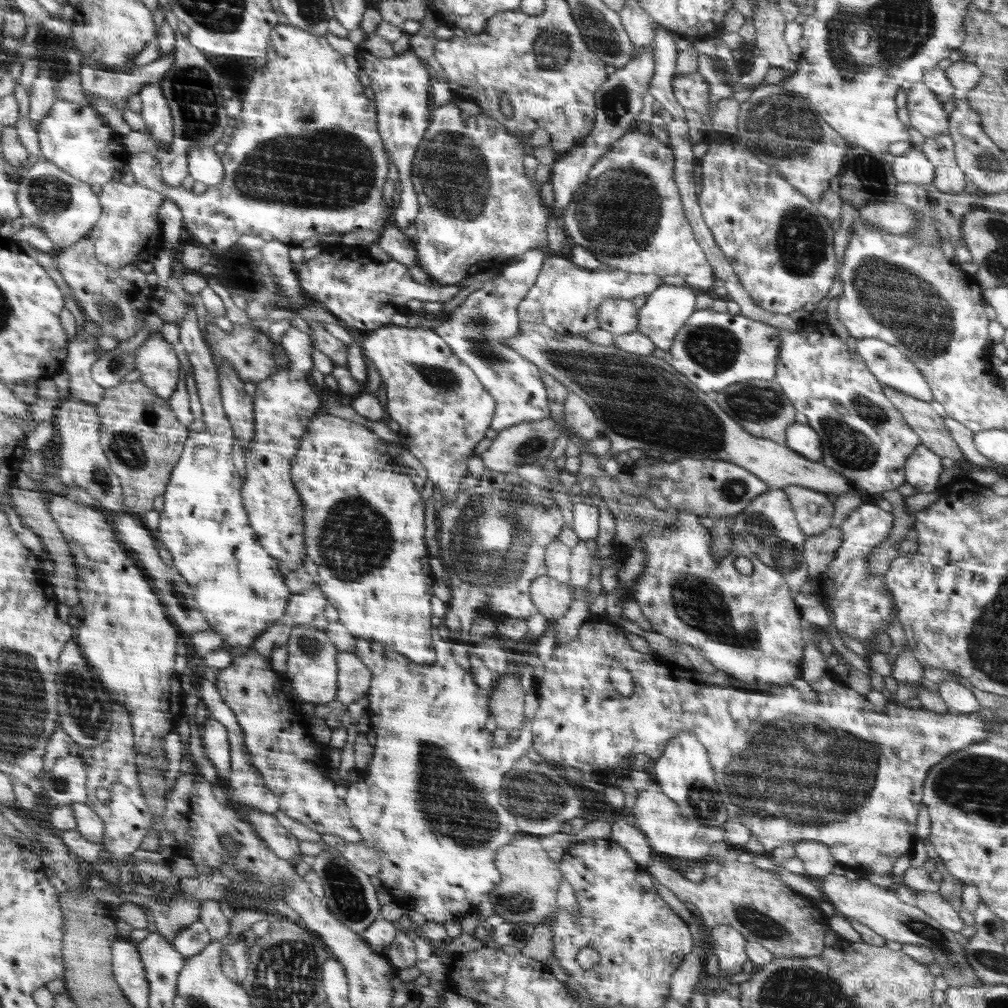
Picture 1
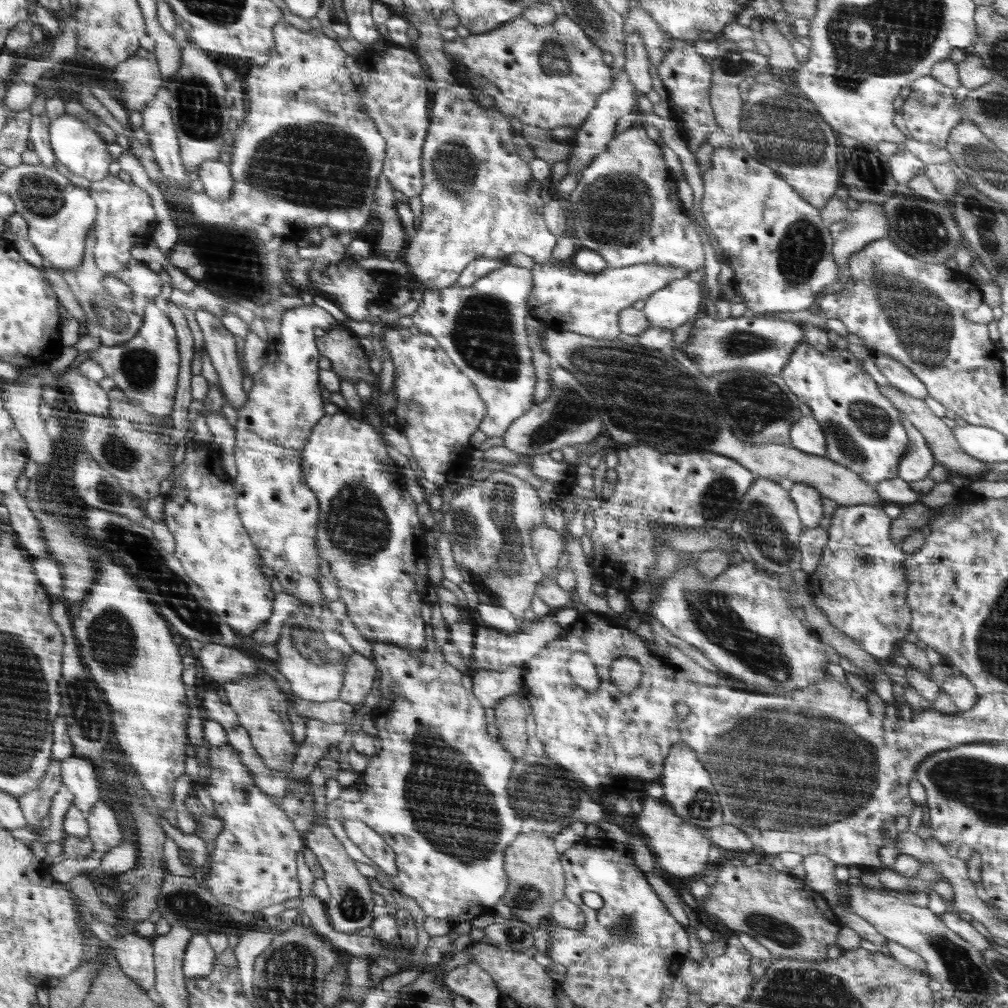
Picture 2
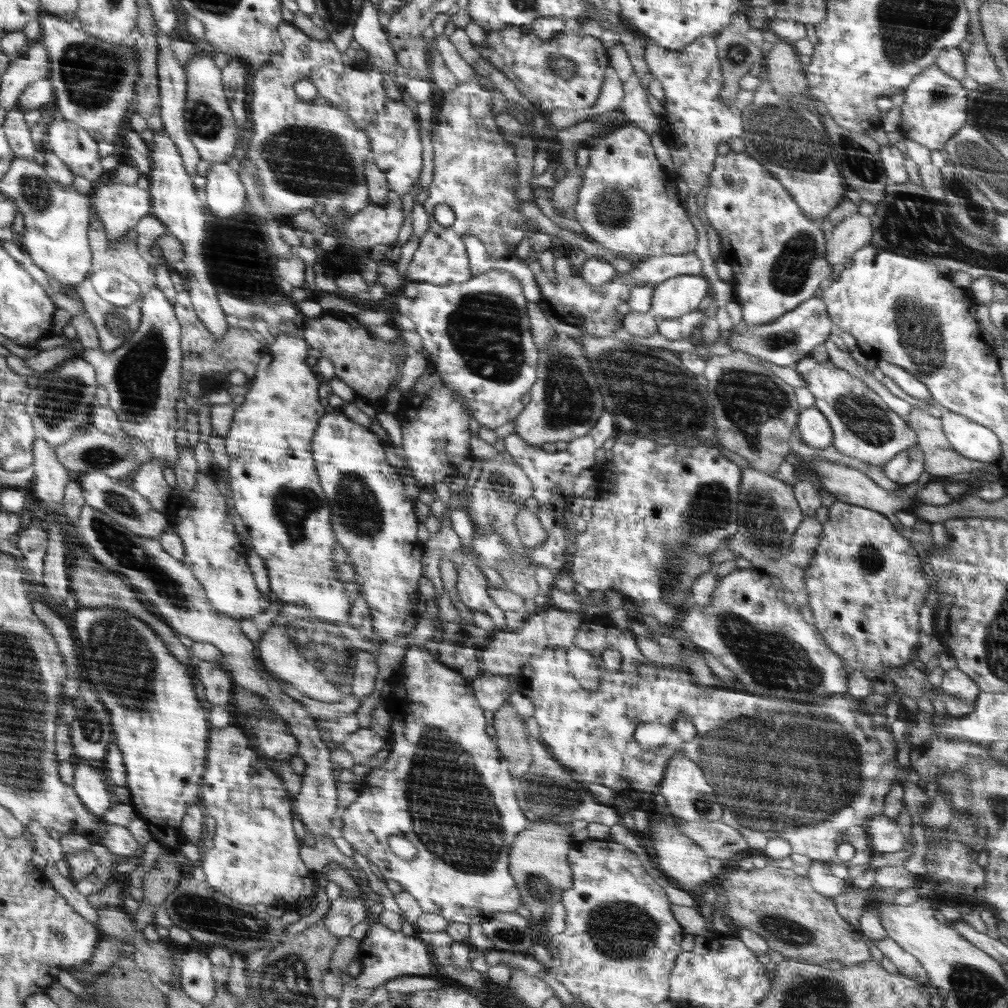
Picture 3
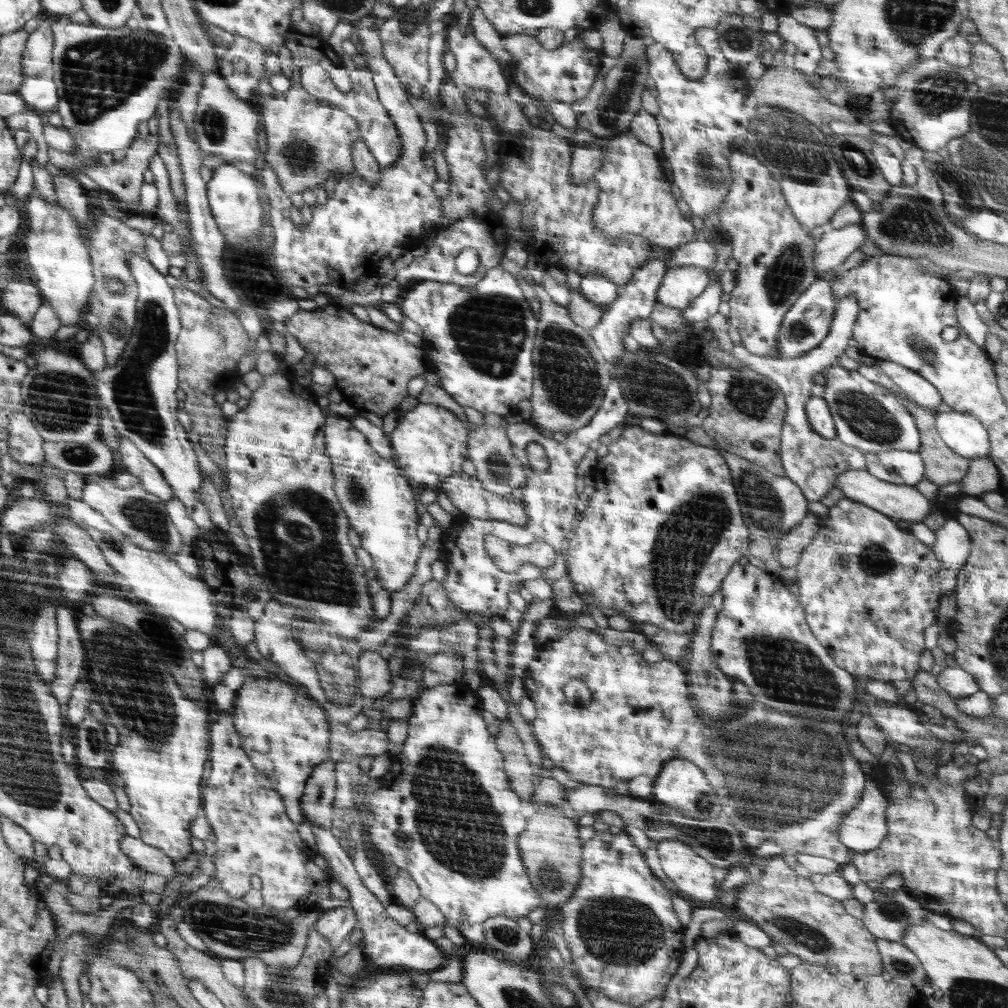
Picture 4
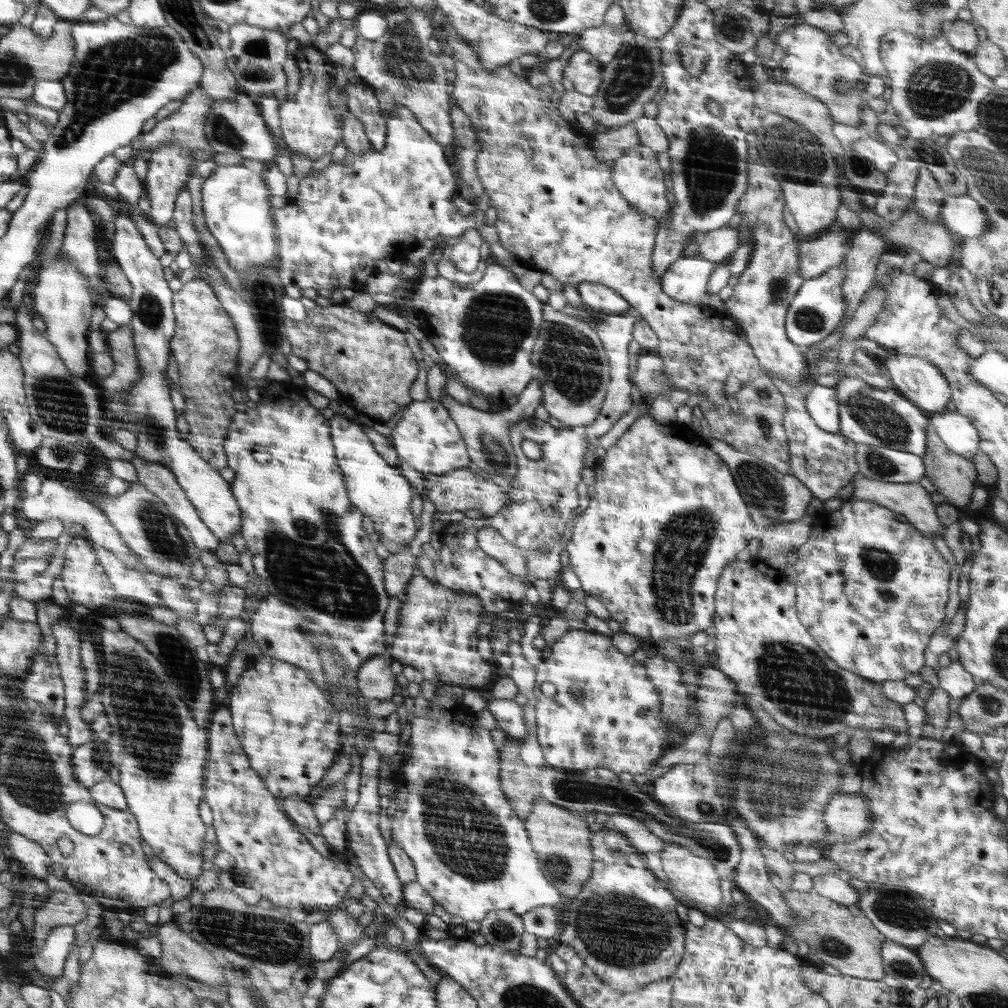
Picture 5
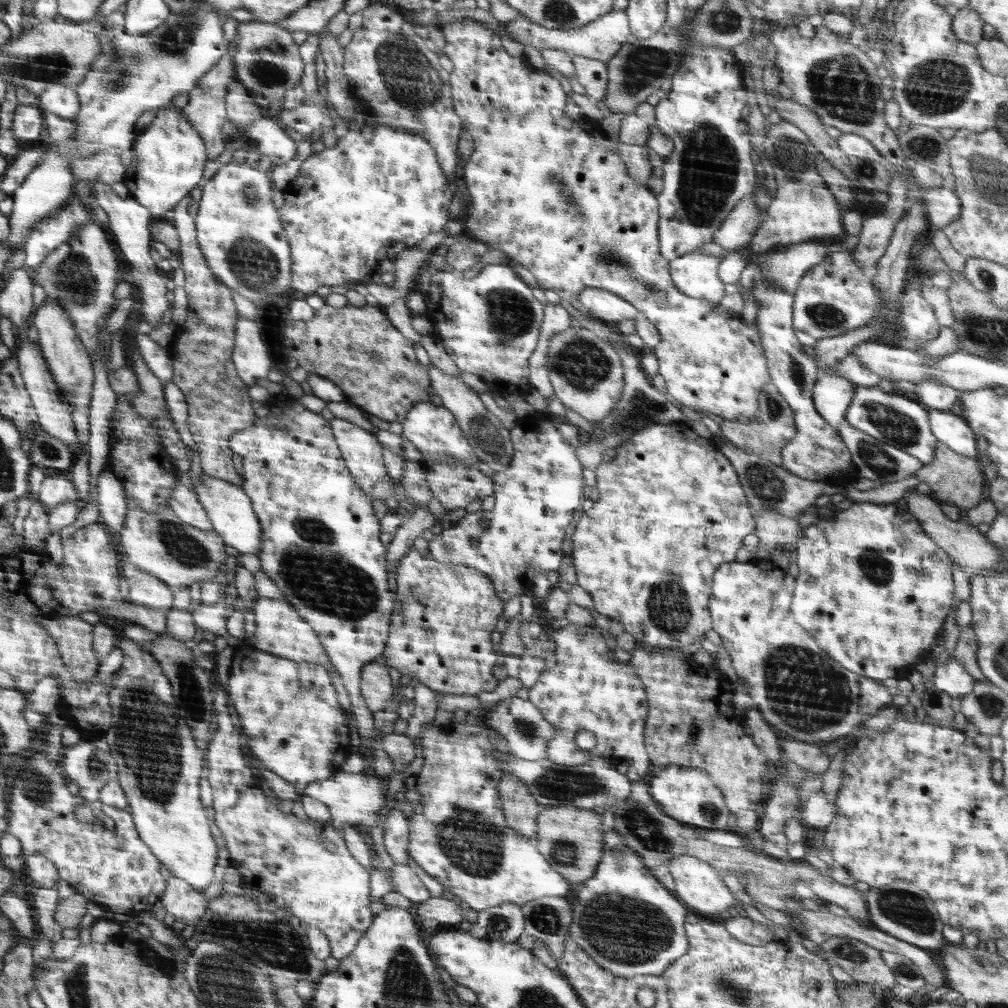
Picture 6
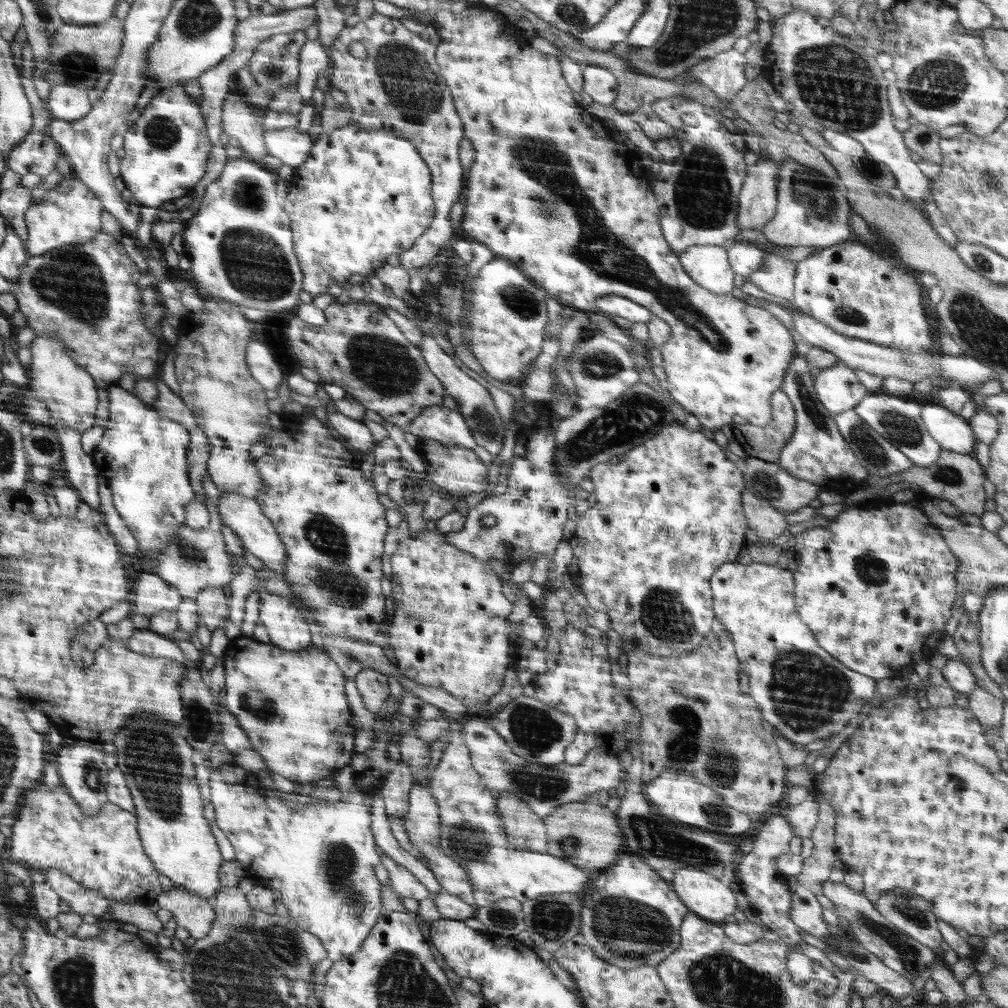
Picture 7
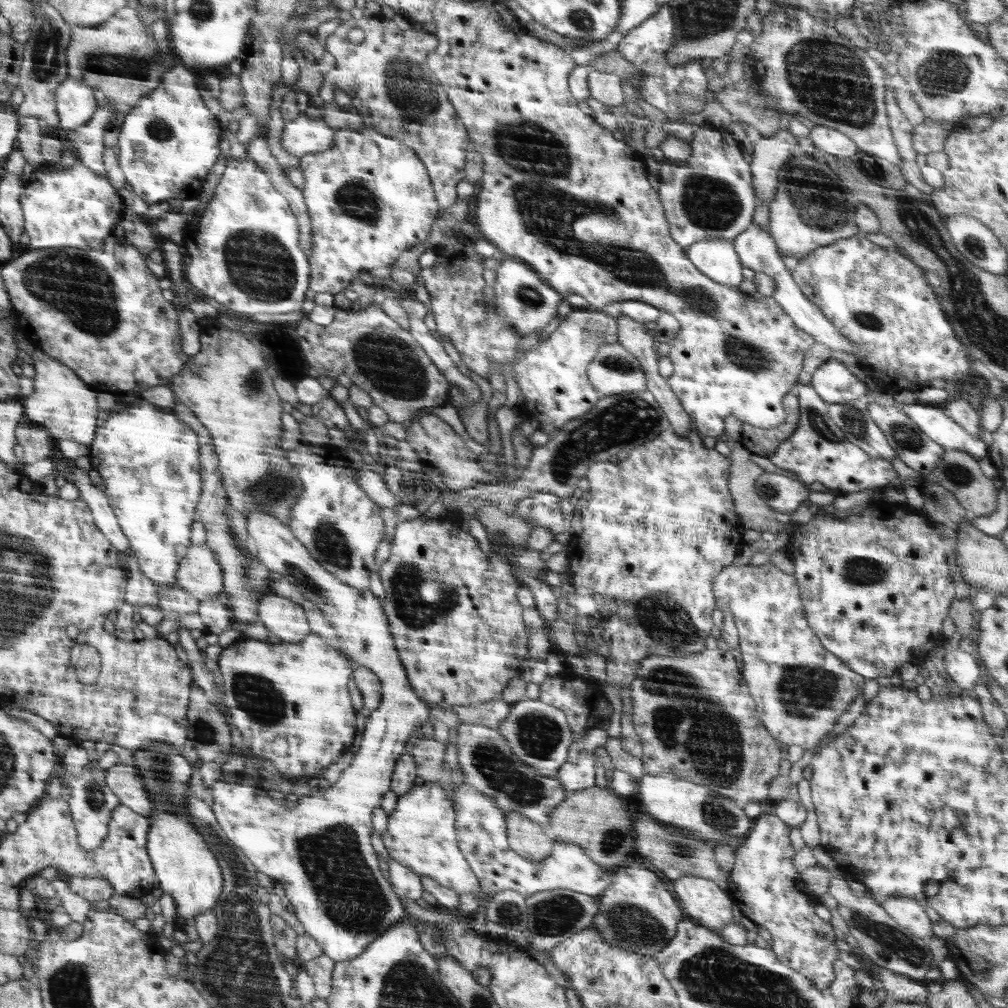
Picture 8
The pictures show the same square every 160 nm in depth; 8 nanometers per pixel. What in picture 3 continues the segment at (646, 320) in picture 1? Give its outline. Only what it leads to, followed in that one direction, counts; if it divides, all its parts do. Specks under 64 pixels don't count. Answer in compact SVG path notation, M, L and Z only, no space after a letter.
M681 275L670 278L654 287L651 308L660 318L678 318L698 309L702 299L711 293L710 282L702 275Z

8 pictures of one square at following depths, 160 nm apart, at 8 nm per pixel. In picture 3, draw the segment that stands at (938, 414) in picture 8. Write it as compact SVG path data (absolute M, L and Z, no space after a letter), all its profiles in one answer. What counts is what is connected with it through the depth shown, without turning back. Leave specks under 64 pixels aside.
M948 410L943 412L941 419L944 434L958 454L980 462L996 462L1002 454L1002 447L993 430L961 414Z

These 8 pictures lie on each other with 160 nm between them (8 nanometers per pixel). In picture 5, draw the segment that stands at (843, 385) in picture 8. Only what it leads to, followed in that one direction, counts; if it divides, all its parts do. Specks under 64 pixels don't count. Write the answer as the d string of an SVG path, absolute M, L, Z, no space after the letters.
M816 383L804 400L806 411L812 420L826 432L839 432L838 399L835 387L824 387Z

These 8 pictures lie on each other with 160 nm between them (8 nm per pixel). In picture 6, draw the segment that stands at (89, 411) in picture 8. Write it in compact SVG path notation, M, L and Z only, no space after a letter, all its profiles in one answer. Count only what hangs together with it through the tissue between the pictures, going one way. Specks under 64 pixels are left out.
M46 300L40 309L34 312L34 328L39 334L38 346L48 363L50 374L56 381L58 388L62 391L62 396L68 400L72 406L73 423L77 431L79 444L83 448L89 441L89 416L90 402L92 396L92 384L94 384L94 372L92 372L92 362L86 346L81 338L78 338L77 330L74 330L73 322L70 322L67 312L56 302L56 300Z

